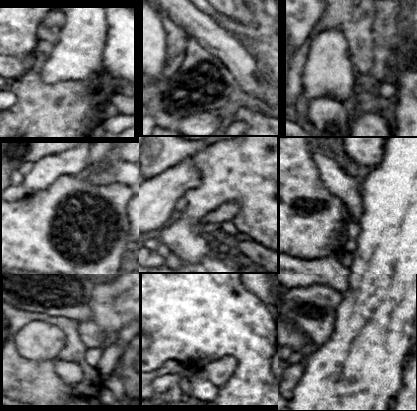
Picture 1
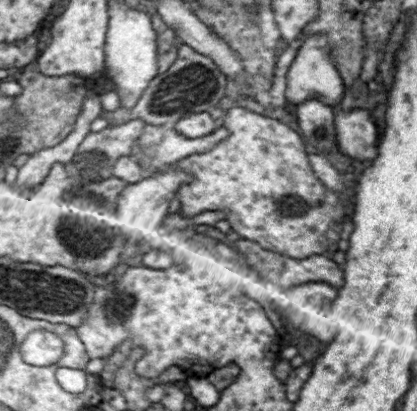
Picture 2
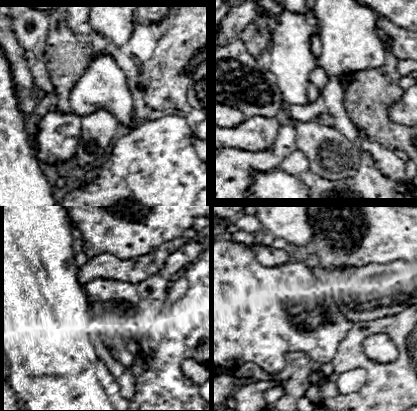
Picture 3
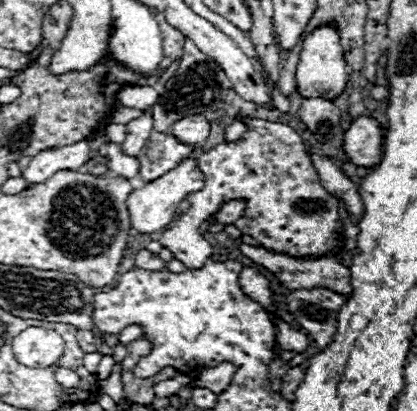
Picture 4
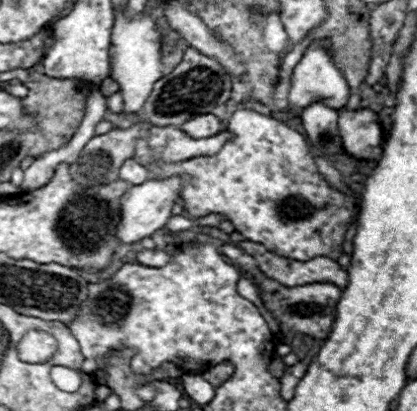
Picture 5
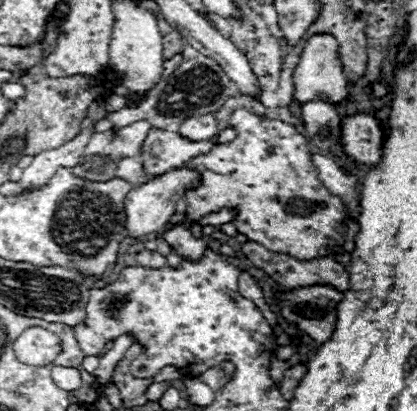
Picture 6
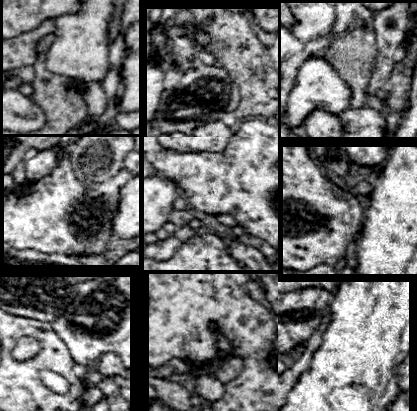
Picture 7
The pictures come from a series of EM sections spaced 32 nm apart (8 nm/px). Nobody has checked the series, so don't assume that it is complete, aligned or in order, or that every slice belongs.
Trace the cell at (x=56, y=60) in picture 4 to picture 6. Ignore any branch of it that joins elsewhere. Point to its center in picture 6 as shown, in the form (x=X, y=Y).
(x=83, y=47)

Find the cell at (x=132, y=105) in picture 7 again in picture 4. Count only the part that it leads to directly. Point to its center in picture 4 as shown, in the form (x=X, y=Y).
(x=138, y=43)

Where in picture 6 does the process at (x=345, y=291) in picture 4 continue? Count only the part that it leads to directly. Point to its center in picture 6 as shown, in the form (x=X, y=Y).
(x=290, y=273)

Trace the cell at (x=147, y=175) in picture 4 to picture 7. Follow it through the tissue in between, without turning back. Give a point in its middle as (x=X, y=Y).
(x=179, y=137)

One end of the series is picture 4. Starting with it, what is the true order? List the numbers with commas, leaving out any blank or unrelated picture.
4, 1, 6, 2, 5, 3, 7

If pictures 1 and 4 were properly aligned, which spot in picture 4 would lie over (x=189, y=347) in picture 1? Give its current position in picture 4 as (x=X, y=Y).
(x=187, y=353)

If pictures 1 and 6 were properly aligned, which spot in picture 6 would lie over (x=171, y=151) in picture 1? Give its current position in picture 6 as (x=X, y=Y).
(x=172, y=153)

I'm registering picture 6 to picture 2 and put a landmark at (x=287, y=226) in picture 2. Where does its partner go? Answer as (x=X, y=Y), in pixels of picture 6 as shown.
(x=292, y=228)

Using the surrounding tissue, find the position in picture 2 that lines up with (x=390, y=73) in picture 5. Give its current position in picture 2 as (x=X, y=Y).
(x=385, y=71)

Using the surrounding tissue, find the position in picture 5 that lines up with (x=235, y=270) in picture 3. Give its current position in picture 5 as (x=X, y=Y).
(x=191, y=270)

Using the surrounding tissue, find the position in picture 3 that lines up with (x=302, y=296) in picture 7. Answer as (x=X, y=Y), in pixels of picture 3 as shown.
(x=114, y=286)

